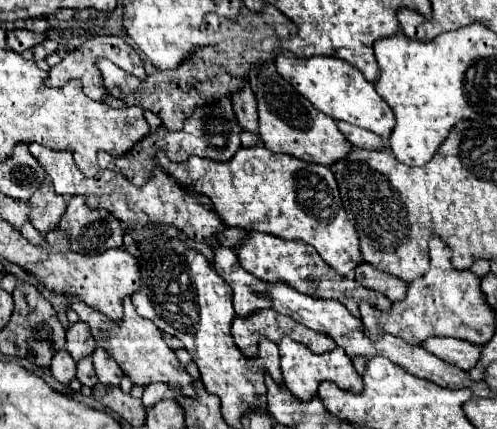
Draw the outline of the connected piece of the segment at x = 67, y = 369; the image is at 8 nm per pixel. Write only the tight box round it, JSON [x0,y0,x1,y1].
[50,351,76,385]

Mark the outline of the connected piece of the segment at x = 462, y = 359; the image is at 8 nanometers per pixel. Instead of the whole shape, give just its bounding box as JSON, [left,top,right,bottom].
[422,337,480,371]

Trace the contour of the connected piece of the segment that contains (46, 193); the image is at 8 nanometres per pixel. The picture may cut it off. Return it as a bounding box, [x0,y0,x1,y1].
[28,179,66,235]

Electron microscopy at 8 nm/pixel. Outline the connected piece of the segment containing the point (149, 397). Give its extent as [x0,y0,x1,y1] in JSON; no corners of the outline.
[142,383,170,407]

